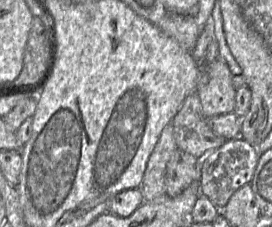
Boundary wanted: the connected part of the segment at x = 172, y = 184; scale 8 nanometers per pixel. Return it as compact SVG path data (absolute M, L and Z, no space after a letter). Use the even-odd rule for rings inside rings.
M177 148L166 167L166 194L170 197L181 194L192 183L200 182L201 173L202 158Z

